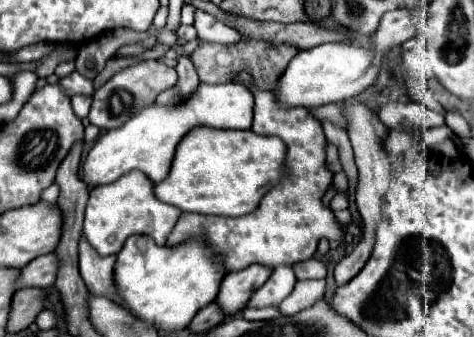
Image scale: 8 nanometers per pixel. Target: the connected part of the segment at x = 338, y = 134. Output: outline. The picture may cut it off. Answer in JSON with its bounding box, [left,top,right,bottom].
[321,119,357,187]

